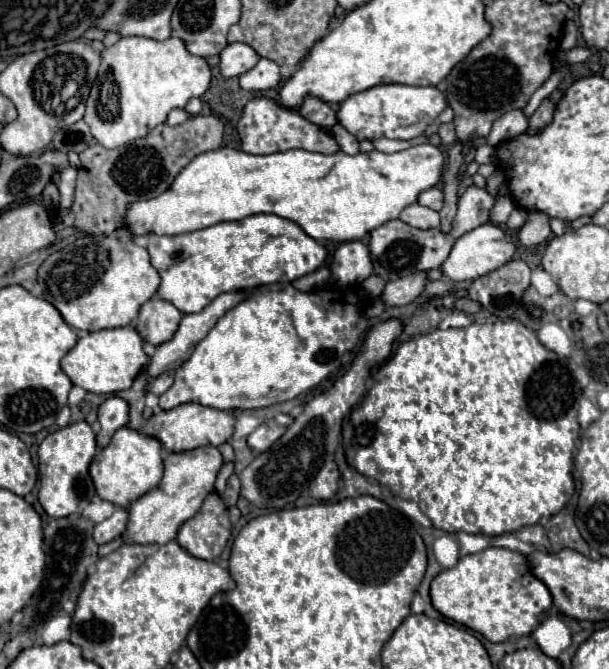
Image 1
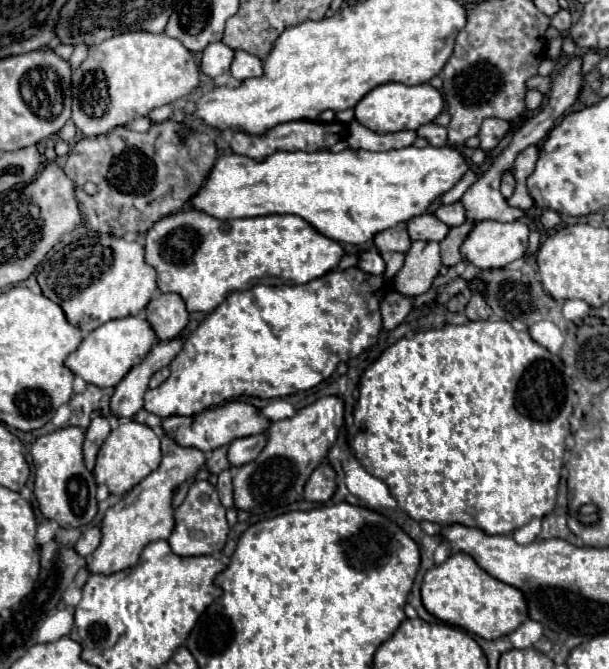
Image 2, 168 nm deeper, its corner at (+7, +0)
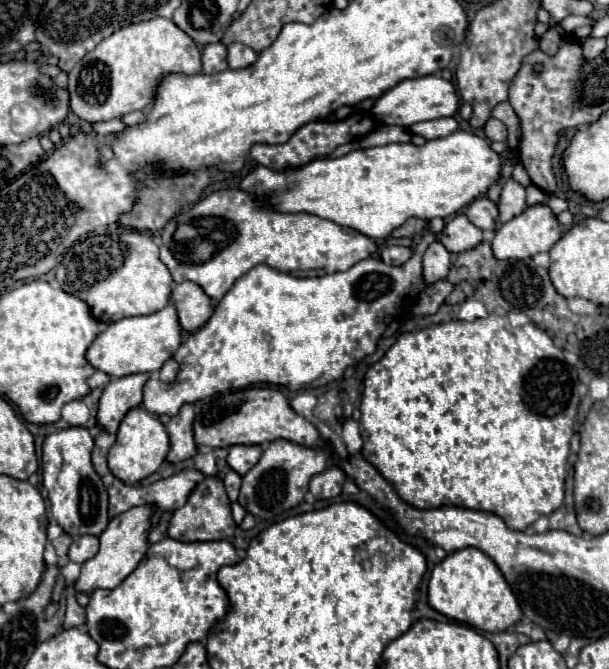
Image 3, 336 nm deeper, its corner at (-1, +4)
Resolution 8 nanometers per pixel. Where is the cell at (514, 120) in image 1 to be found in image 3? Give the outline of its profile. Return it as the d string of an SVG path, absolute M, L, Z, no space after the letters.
M489 118L489 120L485 122L483 130L485 130L485 136L487 136L489 140L501 140L501 142L507 140L507 128L505 128L505 124L503 124L501 120L497 120L497 118Z

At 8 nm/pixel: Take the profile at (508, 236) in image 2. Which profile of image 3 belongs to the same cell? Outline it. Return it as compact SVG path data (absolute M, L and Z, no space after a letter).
M533 204L533 206L527 206L527 210L523 214L505 222L497 230L497 234L493 238L493 254L495 254L495 258L501 258L501 260L531 258L539 252L549 252L551 246L561 238L561 232L563 232L563 228L561 228L557 216L553 214L553 210L547 204Z

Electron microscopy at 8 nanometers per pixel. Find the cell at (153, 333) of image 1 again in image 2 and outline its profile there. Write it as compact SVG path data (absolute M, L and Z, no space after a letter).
M157 294L145 308L145 318L155 330L157 338L171 340L183 332L187 326L189 314L181 296L177 294Z

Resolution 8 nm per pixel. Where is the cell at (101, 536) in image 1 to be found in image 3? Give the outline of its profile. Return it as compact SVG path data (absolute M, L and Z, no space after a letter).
M81 536L77 540L73 540L73 544L69 546L69 560L71 562L77 562L77 564L83 564L87 562L89 558L93 558L99 550L99 538L93 538L93 536Z

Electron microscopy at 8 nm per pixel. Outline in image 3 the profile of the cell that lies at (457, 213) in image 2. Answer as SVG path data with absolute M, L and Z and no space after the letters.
M477 198L465 208L465 216L481 230L495 230L499 210L497 210L497 204L493 200Z

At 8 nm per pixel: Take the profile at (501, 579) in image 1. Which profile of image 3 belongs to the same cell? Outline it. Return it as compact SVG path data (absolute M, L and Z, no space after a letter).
M463 548L447 554L431 572L429 578L429 606L443 616L469 624L483 632L503 632L515 626L521 618L521 610L509 584L495 562L477 548Z

